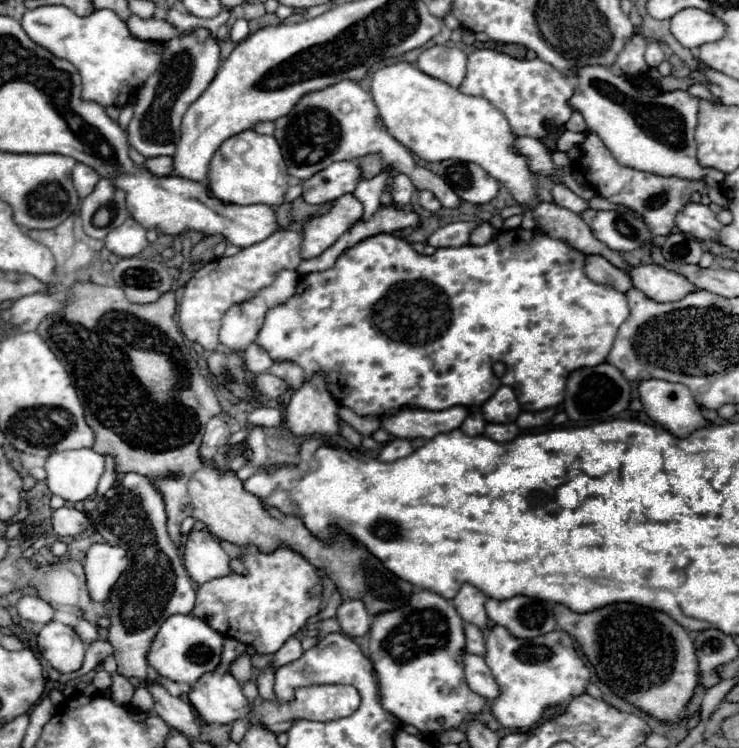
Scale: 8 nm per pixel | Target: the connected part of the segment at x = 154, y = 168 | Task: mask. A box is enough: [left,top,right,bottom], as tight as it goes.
[143,156,173,176]

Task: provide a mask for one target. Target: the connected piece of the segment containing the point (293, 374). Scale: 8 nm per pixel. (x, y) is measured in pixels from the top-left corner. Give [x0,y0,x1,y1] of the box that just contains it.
[269,362,297,388]

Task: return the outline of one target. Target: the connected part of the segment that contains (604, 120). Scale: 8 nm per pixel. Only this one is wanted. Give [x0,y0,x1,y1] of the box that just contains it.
[569,66,723,188]

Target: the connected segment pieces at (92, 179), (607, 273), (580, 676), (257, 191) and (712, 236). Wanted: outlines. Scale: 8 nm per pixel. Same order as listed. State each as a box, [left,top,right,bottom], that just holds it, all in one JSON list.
[[71,162,101,198],[585,256,633,292],[485,626,591,728],[209,130,291,206],[677,204,723,242]]

